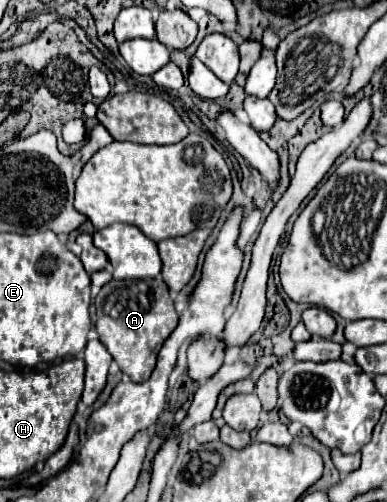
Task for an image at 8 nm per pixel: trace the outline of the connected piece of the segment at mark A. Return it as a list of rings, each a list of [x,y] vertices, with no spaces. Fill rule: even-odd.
[[[161,277],[155,279],[111,279],[95,297],[97,307],[97,323],[95,329],[99,339],[109,349],[113,361],[119,369],[135,383],[143,383],[151,377],[157,353],[163,341],[177,327],[177,311],[173,307],[173,299],[169,297],[167,285]]]

